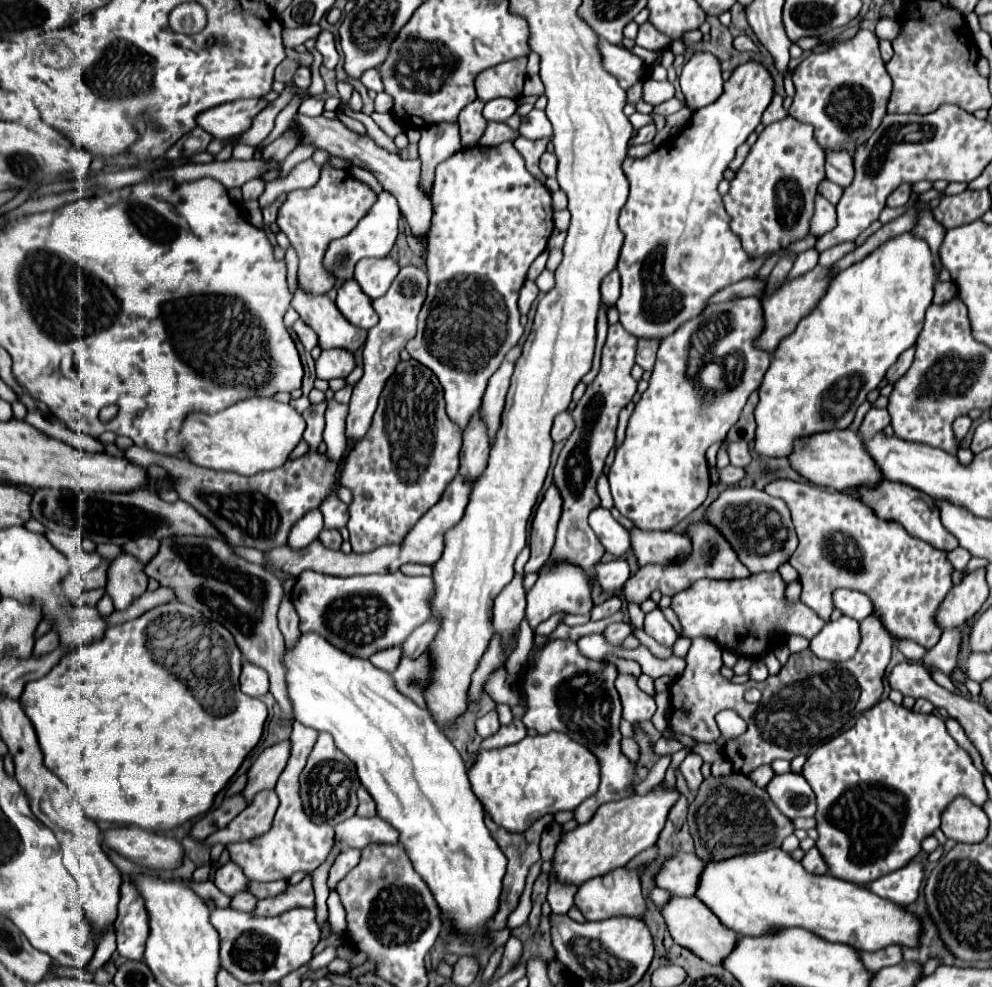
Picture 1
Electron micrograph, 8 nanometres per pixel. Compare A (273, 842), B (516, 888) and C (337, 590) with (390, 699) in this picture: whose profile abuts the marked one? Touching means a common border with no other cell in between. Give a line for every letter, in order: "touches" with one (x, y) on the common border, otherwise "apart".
A: touches (306, 725)
B: touches (505, 868)
C: touches (335, 645)

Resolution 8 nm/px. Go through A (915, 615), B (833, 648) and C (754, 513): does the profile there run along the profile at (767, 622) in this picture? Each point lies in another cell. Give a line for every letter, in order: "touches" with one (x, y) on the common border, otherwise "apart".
A: touches (812, 610)
B: touches (817, 632)
C: touches (764, 571)

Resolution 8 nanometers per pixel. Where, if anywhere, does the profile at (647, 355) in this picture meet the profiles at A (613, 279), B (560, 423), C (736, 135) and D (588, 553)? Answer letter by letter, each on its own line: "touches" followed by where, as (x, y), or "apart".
A: apart
B: apart
C: touches (649, 337)
D: touches (635, 350)

